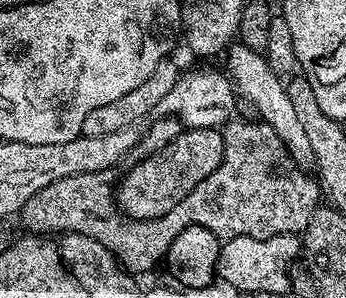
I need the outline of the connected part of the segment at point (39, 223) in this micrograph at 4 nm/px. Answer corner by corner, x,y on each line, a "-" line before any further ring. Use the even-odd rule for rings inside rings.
232,121
223,128
224,136
224,156
218,165
218,169
214,169
214,173
210,173
210,177
205,181
200,181
194,187
191,193
186,197
182,197
182,201
178,201
178,205
174,209
170,209
170,213
166,213
157,219
131,219
125,215
119,207
116,206
116,197
114,194
114,175
112,171
99,171
98,173
78,173
74,177
62,177
62,181
54,181
50,185
46,185
46,189
38,189
38,193
34,193
34,197
30,197
30,201
26,201
26,205
22,205
22,209
18,213
18,220
25,227
25,232
28,233
52,233
48,231
56,231
55,233
82,233
86,237
94,237
94,241
99,241
101,245
106,245
106,249
110,249
110,253
116,255
117,261
125,271
129,273
137,273
136,271
152,271
156,266
165,262
168,250
172,244
172,232
175,232
178,223
175,223
175,218
180,215
179,224
185,227
202,227
210,229
217,238
221,240
233,239
238,236
256,237
259,240
265,240
266,237
274,237
275,235
295,235
302,233
306,229
306,225
310,225
310,217
314,217
317,207
322,203
322,188
315,178
312,179
311,174
306,173
305,168
299,167
294,161
294,157
290,155
282,137
278,137
278,133
274,133
274,129
269,123
259,122
241,122

